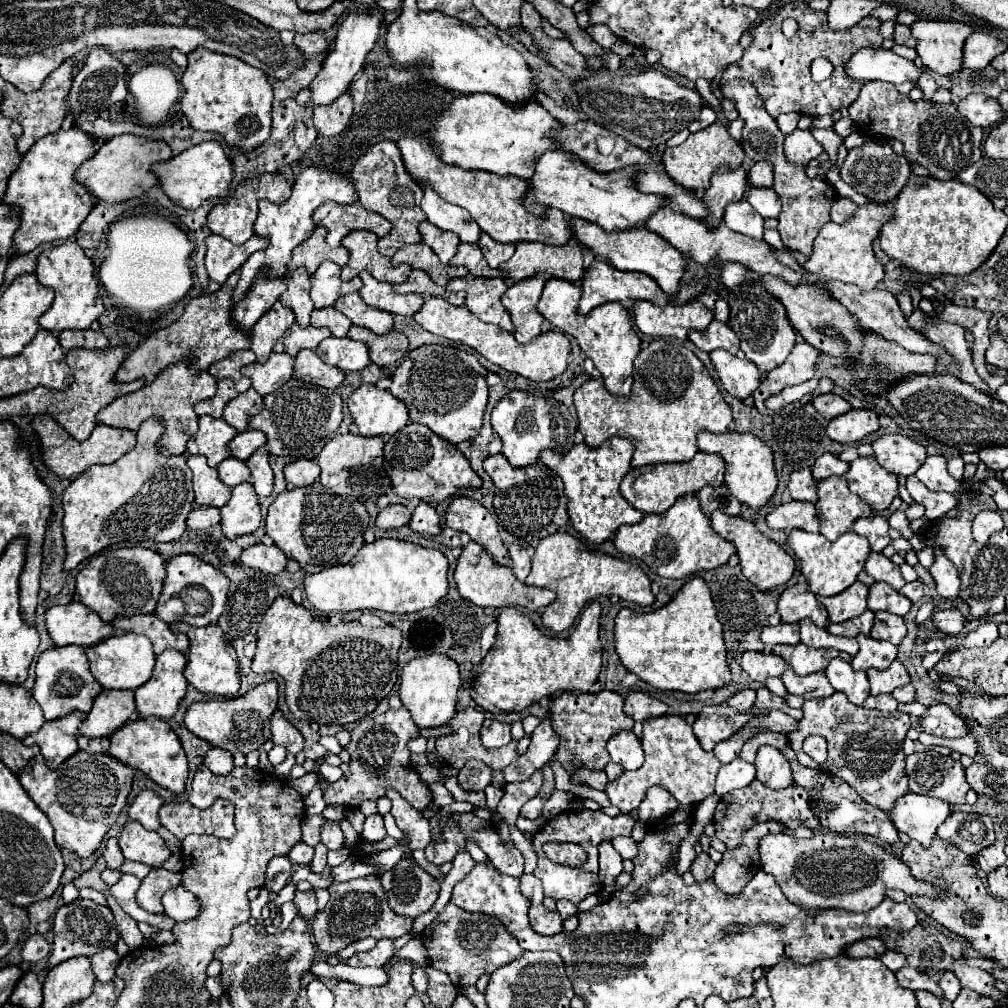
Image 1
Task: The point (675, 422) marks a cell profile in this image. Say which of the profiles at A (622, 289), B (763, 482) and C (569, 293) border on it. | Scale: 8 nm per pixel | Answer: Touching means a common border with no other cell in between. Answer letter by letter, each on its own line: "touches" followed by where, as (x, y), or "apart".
A: apart
B: touches (709, 432)
C: touches (611, 392)

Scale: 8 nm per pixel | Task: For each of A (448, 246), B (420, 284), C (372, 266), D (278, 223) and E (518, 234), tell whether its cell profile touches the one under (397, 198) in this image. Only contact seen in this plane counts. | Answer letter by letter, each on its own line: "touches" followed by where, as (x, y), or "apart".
A: touches (418, 229)
B: apart
C: touches (379, 251)
D: touches (353, 186)
E: touches (404, 164)

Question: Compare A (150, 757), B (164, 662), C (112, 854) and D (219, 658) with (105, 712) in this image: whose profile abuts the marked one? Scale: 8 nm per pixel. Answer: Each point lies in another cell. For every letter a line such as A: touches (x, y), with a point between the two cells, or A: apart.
A: touches (119, 729)
B: touches (134, 700)
C: apart
D: apart

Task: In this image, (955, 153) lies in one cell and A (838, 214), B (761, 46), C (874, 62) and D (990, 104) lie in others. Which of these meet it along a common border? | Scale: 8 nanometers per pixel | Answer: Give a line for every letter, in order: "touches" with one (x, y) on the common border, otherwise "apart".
A: apart
B: touches (857, 95)
C: touches (881, 81)
D: touches (967, 118)

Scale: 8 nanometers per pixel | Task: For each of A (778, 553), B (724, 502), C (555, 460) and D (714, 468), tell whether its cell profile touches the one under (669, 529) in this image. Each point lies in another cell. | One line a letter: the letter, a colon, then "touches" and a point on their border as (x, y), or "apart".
A: touches (721, 536)
B: touches (699, 506)
C: touches (629, 524)
D: touches (671, 505)

